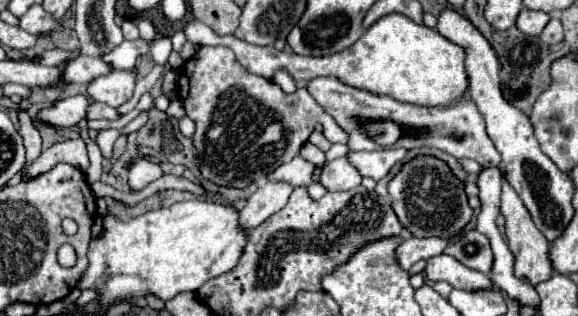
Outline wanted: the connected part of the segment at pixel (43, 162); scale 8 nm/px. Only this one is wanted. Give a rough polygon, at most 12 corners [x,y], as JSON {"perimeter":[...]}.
{"perimeter":[[81,138],[63,140],[45,150],[25,172],[41,176],[57,164],[87,170]]}

